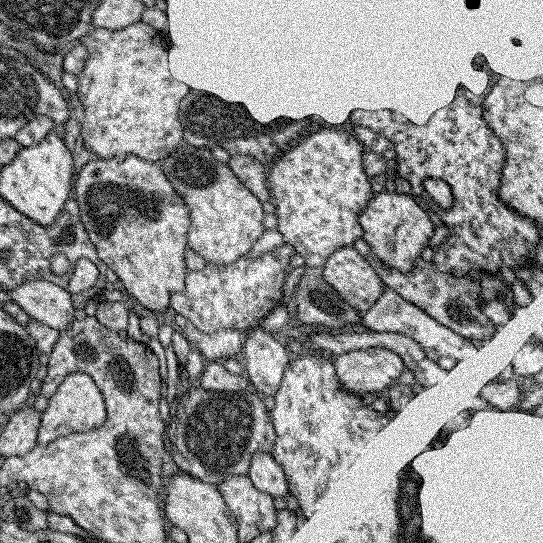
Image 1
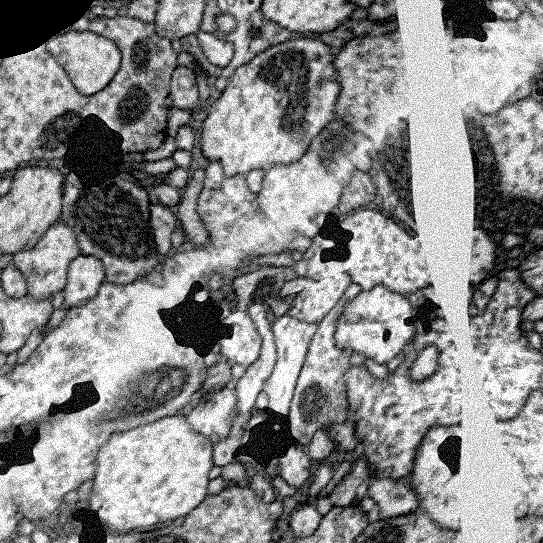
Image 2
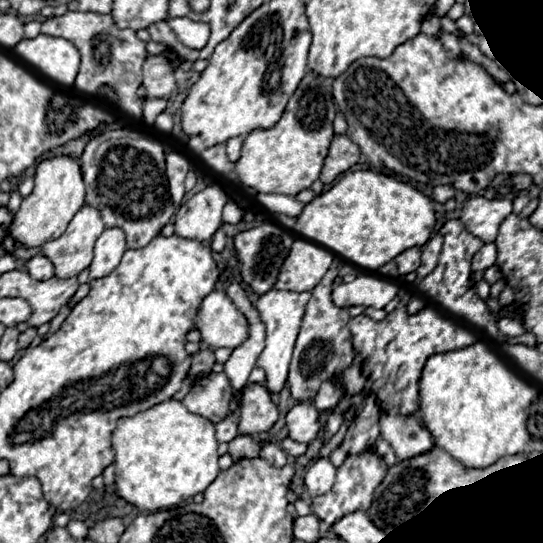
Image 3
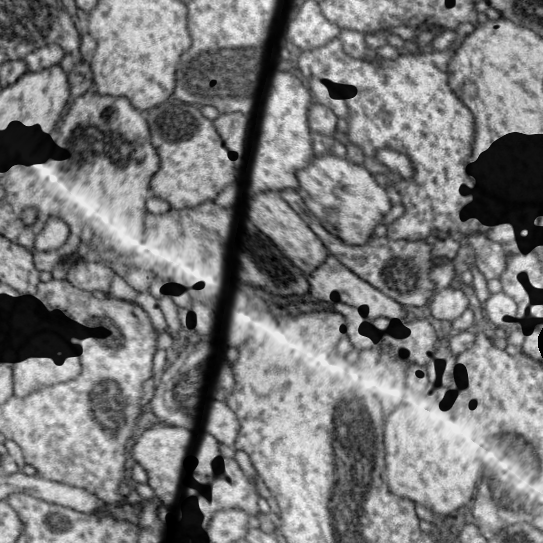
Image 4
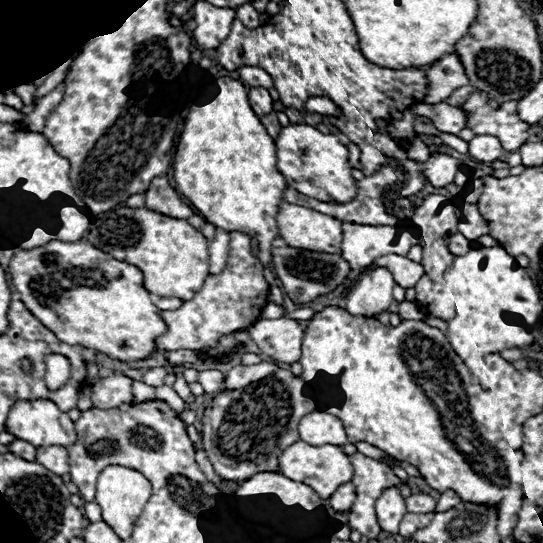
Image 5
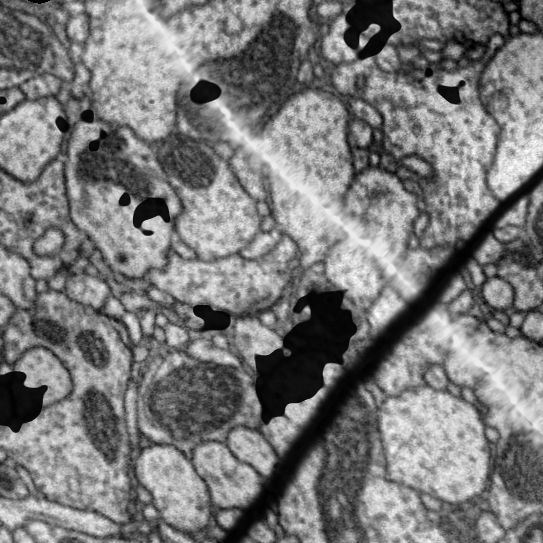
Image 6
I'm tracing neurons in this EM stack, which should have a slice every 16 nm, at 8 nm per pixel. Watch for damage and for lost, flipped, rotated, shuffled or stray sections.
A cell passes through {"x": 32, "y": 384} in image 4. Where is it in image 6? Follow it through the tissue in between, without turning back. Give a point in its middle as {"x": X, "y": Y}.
{"x": 41, "y": 380}

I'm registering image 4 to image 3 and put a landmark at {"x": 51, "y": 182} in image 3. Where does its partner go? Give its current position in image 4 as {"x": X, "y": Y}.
{"x": 153, "y": 452}

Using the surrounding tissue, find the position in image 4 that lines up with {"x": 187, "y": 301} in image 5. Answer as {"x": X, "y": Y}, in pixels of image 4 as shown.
{"x": 174, "y": 210}

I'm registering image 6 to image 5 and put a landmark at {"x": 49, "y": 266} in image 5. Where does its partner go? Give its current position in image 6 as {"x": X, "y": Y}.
{"x": 109, "y": 149}

